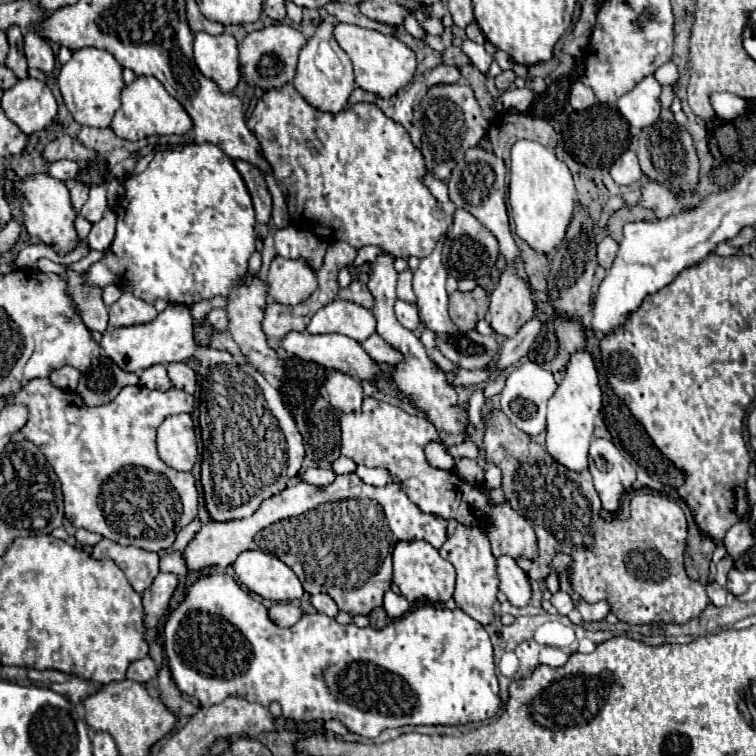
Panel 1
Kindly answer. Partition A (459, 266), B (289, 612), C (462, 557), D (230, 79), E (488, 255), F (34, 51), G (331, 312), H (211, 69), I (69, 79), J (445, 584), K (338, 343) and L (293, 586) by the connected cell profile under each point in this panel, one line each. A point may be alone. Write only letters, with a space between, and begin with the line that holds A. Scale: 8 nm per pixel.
A E
B
C
D H
F
G
I
J
K
L

